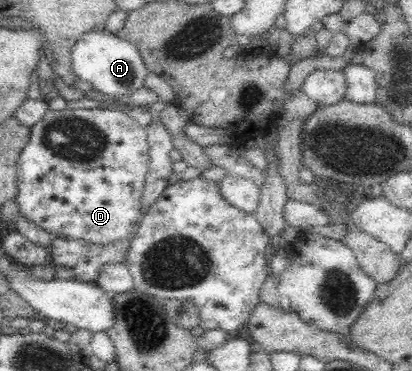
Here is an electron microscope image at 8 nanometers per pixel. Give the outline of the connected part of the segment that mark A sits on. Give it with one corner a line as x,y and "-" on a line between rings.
105,29
85,33
73,47
70,62
72,72
79,81
89,83
94,91
113,100
120,100
141,89
145,86
147,73
149,73
137,47

